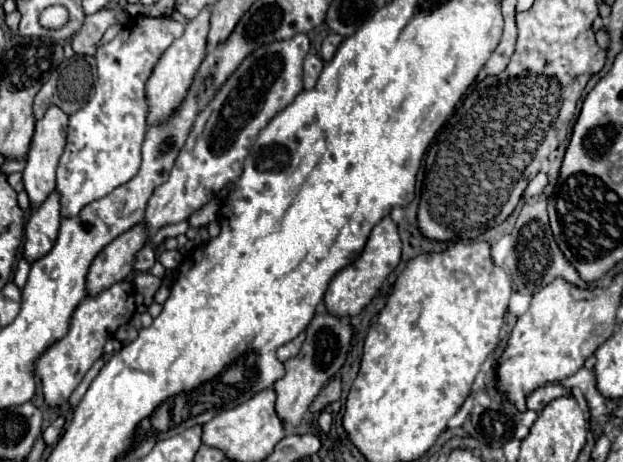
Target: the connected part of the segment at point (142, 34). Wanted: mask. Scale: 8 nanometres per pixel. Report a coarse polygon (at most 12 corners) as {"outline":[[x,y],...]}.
{"outline":[[136,16],[70,116],[62,216],[138,172],[146,82],[184,24]]}

